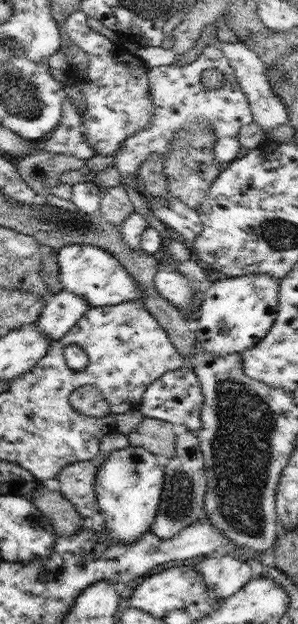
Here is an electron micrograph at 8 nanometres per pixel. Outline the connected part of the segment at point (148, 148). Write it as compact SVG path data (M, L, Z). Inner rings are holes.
M218 44L208 45L194 62L184 65L174 62L171 65L152 67L149 69L148 76L150 98L154 106L157 106L151 122L137 134L128 137L117 155L106 157L95 154L92 158L87 159L86 166L90 170L95 173L100 172L113 164L121 174L122 184L140 189L146 197L147 194L142 189L143 181L138 175L142 162L152 152L164 154L166 157L167 152L169 152L169 144L175 140L175 134L185 126L192 127L190 131L194 131L198 122L207 122L207 126L214 131L214 156L215 161L221 165L221 171L243 153L237 134L242 126L253 121L253 116L244 91L235 84L234 69L230 66L227 56ZM210 69L218 69L222 74L225 74L229 80L225 89L210 92L201 83L202 72Z

